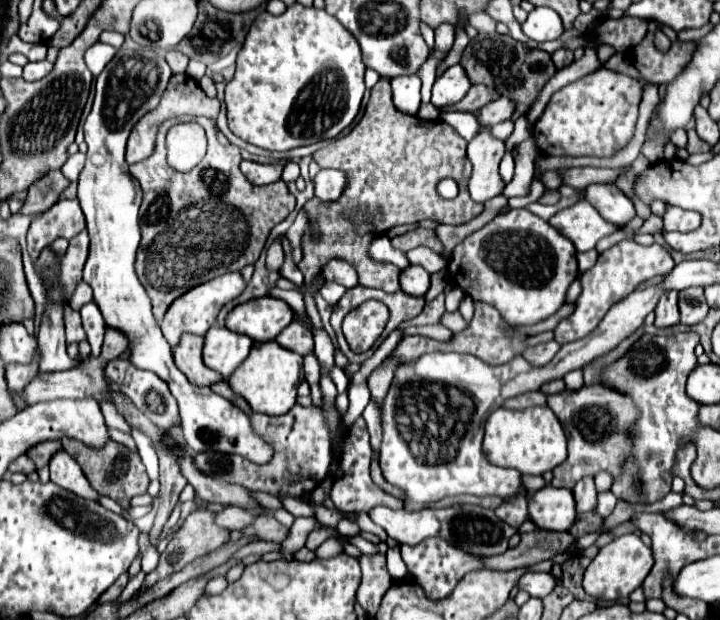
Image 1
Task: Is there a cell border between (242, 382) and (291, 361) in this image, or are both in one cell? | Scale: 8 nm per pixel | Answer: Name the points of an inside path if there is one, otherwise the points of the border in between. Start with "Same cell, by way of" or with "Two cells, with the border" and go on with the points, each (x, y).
Same cell, by way of (267, 370)

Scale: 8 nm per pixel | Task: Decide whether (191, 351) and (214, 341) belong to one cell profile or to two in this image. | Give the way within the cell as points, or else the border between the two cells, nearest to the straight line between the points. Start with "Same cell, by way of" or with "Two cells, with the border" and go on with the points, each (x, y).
Two cells, with the border (204, 336), (202, 350), (203, 363), (205, 363), (205, 365), (210, 370), (220, 373), (220, 376), (222, 376), (224, 380)

